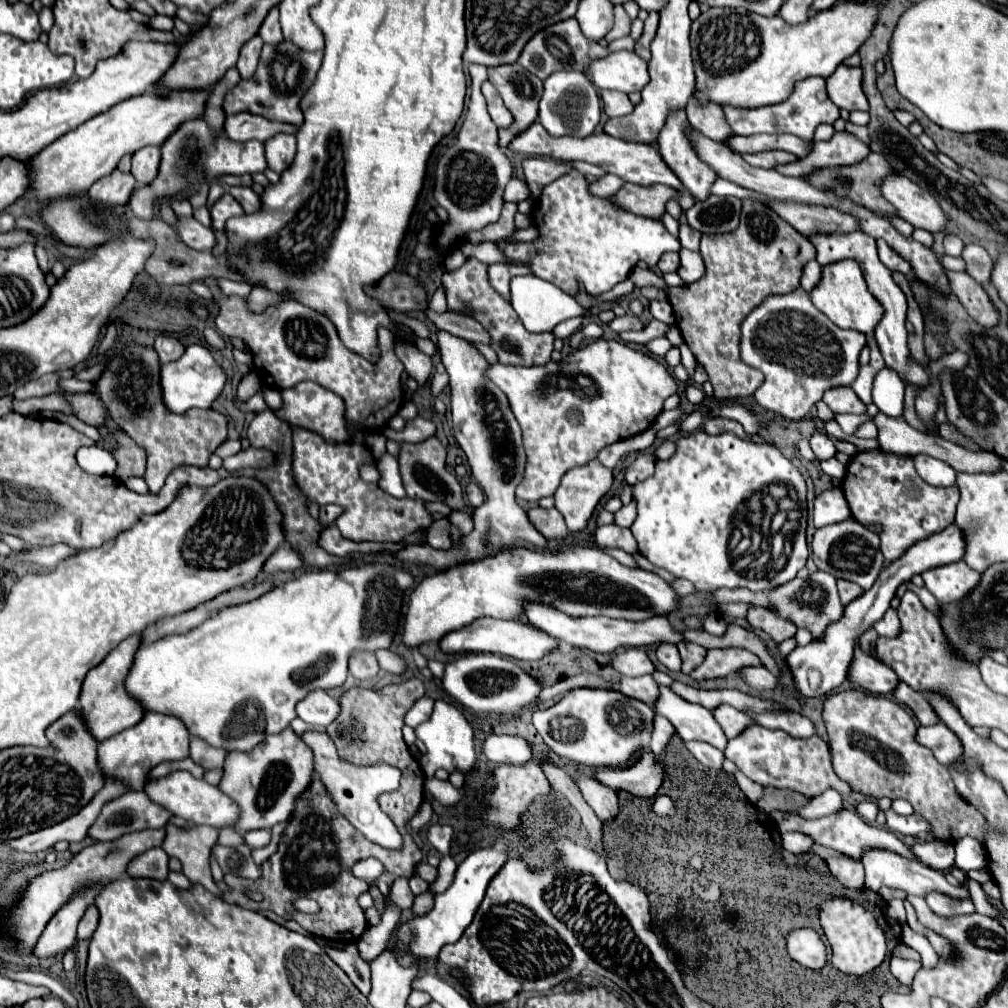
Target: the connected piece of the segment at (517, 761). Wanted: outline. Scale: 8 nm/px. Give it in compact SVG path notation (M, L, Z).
M490 733L482 743L480 751L486 755L488 761L502 765L522 765L532 759L532 749L526 739L512 737L512 735L496 735Z

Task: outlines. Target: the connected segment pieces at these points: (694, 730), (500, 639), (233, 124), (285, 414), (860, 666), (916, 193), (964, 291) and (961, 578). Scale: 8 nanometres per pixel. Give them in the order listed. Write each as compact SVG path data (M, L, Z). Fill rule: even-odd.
M658 685L658 687L660 687L660 695L654 701L654 709L656 709L656 713L664 715L676 727L676 733L684 741L698 739L698 741L706 741L718 749L726 747L728 739L722 733L720 725L714 721L712 711L708 711L702 705L684 701L674 691L670 691L670 687L666 687L666 685Z
M474 619L474 623L450 631L448 635L442 637L440 641L440 649L444 653L498 653L498 655L506 655L506 657L514 657L518 661L536 661L540 659L546 651L554 649L558 645L558 639L550 637L548 633L540 631L540 629L532 629L526 627L522 623L516 621L504 621L504 619Z
M238 113L238 115L228 115L226 117L226 125L224 125L226 133L230 139L234 141L248 141L248 139L256 139L260 143L266 143L272 135L276 133L296 133L298 127L290 125L290 123L278 123L278 121L270 121L262 115L250 115L250 113Z
M302 381L292 389L284 389L282 391L282 407L276 411L276 417L286 419L286 423L290 423L290 425L300 425L308 431L314 431L314 433L322 435L322 439L326 439L328 443L350 441L348 429L344 425L344 401L342 401L342 397L334 395L334 391L330 393L330 389L316 385L312 381Z
M856 647L848 679L852 679L864 691L870 691L876 695L890 695L900 683L898 675L890 667L886 667L882 661L874 657L864 655L860 647Z
M898 173L888 175L886 179L882 179L880 191L884 199L888 199L894 205L896 213L914 227L926 229L930 233L944 229L946 215L934 201L934 197L928 191L922 191L910 179Z
M946 271L946 277L950 279L952 293L976 323L982 327L994 327L998 323L998 313L978 281L974 281L966 271Z
M956 561L922 573L922 579L938 603L946 605L966 599L966 595L974 591L974 585L978 587L978 579L982 579L982 575L978 571L972 571L964 561Z

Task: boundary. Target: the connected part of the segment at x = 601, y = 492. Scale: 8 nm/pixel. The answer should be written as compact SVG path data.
M596 459L590 461L590 463L586 463L584 467L574 467L574 469L570 469L570 471L562 477L562 483L560 483L558 491L554 493L554 507L562 513L570 535L576 535L576 533L580 533L580 531L586 531L586 525L588 525L588 521L592 519L598 501L610 491L612 483L614 483L612 471L610 471L608 467L604 467L604 465L602 465L600 461L596 461Z

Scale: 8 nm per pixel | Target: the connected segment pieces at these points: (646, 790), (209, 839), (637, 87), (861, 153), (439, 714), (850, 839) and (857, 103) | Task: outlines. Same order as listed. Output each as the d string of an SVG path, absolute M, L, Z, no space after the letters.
M644 751L636 765L630 765L626 769L600 769L596 773L596 779L612 787L614 791L624 789L638 797L652 797L662 783L662 767L658 765L654 753Z
M168 825L166 839L162 849L180 859L182 873L192 881L204 885L214 895L222 895L218 885L210 873L210 849L218 843L218 829L214 827L190 827L180 829L176 825Z
M614 51L590 63L586 77L596 89L616 89L624 93L642 91L650 81L648 63L634 51Z
M836 131L832 135L832 139L828 139L828 141L816 141L812 151L808 153L808 157L800 159L796 163L780 165L776 169L782 175L800 177L800 175L806 175L806 171L810 171L814 167L852 165L852 163L864 159L868 153L870 153L870 147L866 143L862 143L856 135L852 135L848 131Z
M436 701L430 721L416 727L416 737L422 739L428 749L428 753L420 759L420 765L428 779L434 777L436 769L446 769L448 773L452 773L454 769L462 769L464 773L468 773L476 763L472 725L466 721L466 717L462 715L460 709L456 709L454 705L450 705L446 701Z
M842 809L834 815L828 815L828 817L822 817L822 819L802 819L800 815L796 813L786 813L782 821L778 821L778 829L780 833L786 833L786 831L800 831L800 833L806 833L810 835L816 843L820 845L826 845L826 847L832 847L832 849L838 849L854 859L860 859L864 855L864 851L868 849L884 849L884 851L894 851L896 855L904 855L906 859L916 859L914 853L892 833L892 831L886 831L886 829L876 829L876 827L870 827L866 825L856 813L848 811L848 809Z
M840 63L834 75L826 79L830 99L840 109L848 109L848 111L854 111L854 109L868 111L868 101L860 83L862 83L860 67L848 67L844 63Z

